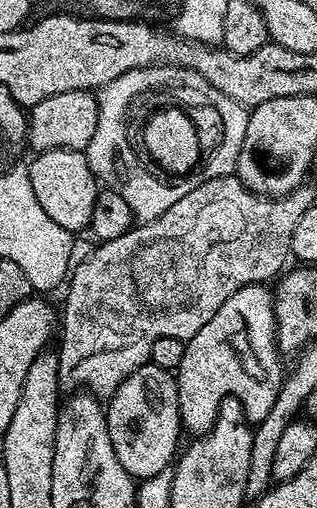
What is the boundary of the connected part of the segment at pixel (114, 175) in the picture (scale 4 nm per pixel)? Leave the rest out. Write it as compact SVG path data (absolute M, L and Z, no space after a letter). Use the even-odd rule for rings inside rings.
M154 64L151 67L137 67L135 70L129 70L127 73L125 73L123 75L119 75L118 78L115 78L115 80L113 80L112 82L109 82L109 83L105 84L104 87L102 87L99 90L99 100L100 100L99 107L100 107L100 110L101 110L101 113L99 114L99 122L95 126L95 135L93 135L93 137L91 138L91 142L85 147L85 151L84 151L85 157L87 159L89 159L89 165L91 166L91 170L93 171L94 176L97 177L98 181L100 181L100 183L102 185L104 185L104 187L110 188L111 190L115 190L115 194L121 195L121 197L127 201L127 206L130 208L130 210L132 210L132 212L134 214L134 217L136 217L136 219L138 221L148 222L148 221L154 220L155 218L159 218L160 216L162 216L162 214L164 212L167 211L167 209L170 208L170 206L172 206L172 204L174 204L174 202L177 200L177 198L183 198L184 195L189 194L191 192L191 190L195 190L195 187L201 185L202 182L205 181L205 180L210 180L211 178L219 178L220 176L228 176L228 175L230 175L231 169L237 163L237 155L239 154L239 150L243 146L243 134L247 130L247 122L249 121L249 112L247 111L247 109L246 109L244 104L237 103L234 100L232 100L231 98L229 98L228 96L226 96L225 94L223 94L221 91L217 91L216 89L214 89L212 86L210 86L209 81L207 81L206 79L203 79L202 75L195 73L195 71L191 71L191 70L187 70L186 68L179 68L179 67L175 67L173 65L167 65L167 64ZM165 86L171 86L173 88L185 88L187 90L191 90L193 92L197 92L199 94L205 94L206 96L204 96L204 97L212 105L217 107L219 114L221 114L222 118L223 118L223 136L222 136L222 141L220 142L218 147L215 148L208 155L208 158L204 161L204 164L202 165L202 168L201 168L201 171L203 170L203 172L201 172L201 171L193 172L193 173L190 173L189 175L187 175L185 177L180 177L179 179L176 179L174 181L176 190L173 189L173 188L168 188L168 186L165 185L165 184L168 184L168 183L162 182L157 176L151 175L151 173L149 171L147 171L147 169L144 166L142 157L140 155L138 155L138 153L133 151L133 145L130 144L130 142L129 142L129 130L128 130L129 118L127 118L127 112L129 110L129 106L130 106L131 102L135 98L137 98L137 97L145 94L145 93L149 92L151 90L155 90L157 88L163 88Z

